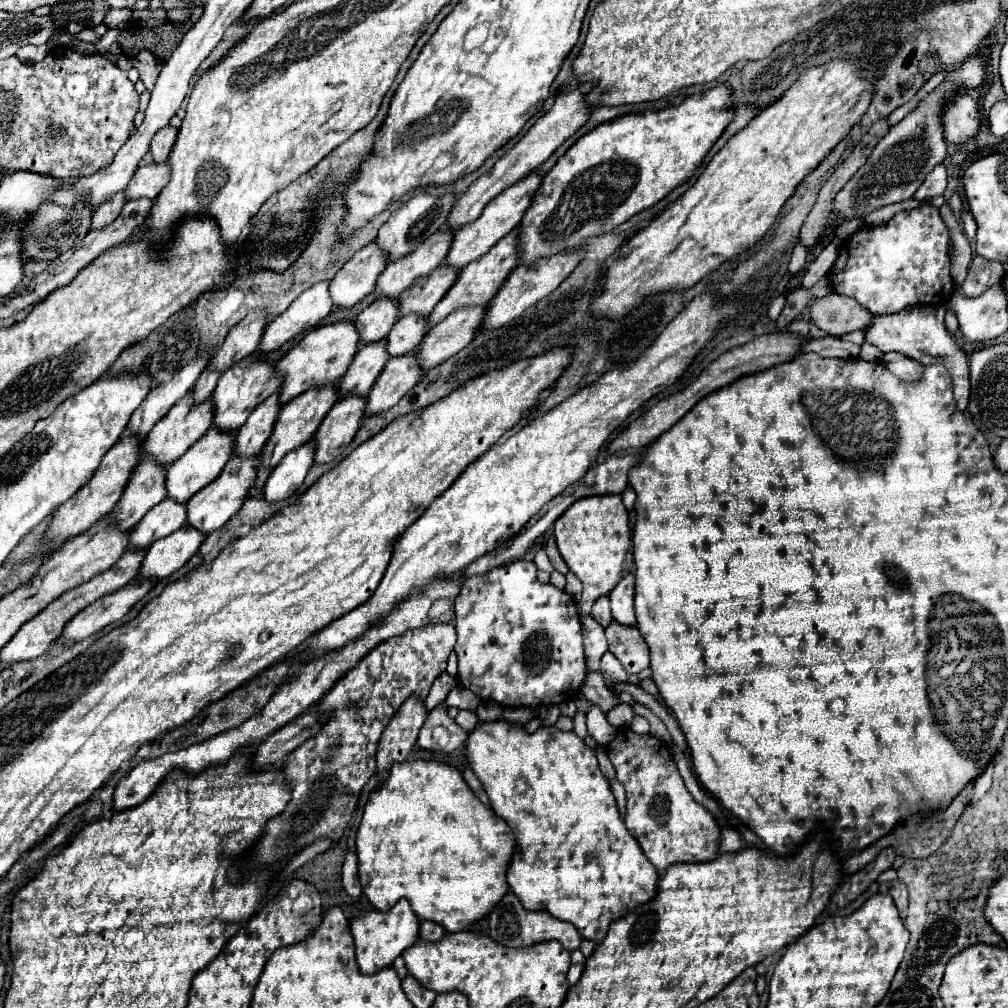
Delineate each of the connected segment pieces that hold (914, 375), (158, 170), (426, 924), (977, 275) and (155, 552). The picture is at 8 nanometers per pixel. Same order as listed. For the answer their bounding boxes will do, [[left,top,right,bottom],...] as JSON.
[[882,353,924,381],[124,165,168,199],[420,921,444,941],[958,255,1004,297],[136,529,204,581]]

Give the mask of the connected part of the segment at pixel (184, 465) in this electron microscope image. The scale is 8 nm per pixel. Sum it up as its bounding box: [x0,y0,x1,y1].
[166,429,232,503]

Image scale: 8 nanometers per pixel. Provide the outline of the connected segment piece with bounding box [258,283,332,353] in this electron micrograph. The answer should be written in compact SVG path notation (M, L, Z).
M328 283L314 285L312 289L304 291L296 301L292 301L292 305L282 315L266 325L258 349L262 353L280 349L298 333L318 325L330 311L332 299L328 295Z

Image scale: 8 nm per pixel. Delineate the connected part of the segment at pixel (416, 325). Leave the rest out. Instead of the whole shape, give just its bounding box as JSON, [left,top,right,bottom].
[386,317,426,357]

